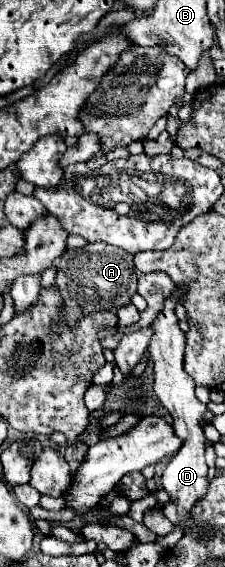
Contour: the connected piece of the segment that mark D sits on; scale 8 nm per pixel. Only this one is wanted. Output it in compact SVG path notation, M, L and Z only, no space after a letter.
M176 290L172 294L172 298L168 298L164 302L164 310L156 316L156 320L152 322L154 328L154 336L152 342L148 346L150 354L152 354L152 362L154 362L154 392L158 396L158 400L162 402L164 408L168 408L168 412L172 414L172 426L178 432L178 438L184 440L182 448L172 456L172 460L168 462L164 474L162 474L162 486L164 490L170 494L170 502L162 508L164 516L176 524L176 522L184 522L186 530L194 524L190 518L190 510L196 504L196 500L200 500L206 494L208 488L208 464L204 460L204 446L206 446L206 436L202 430L202 416L206 412L206 404L202 404L196 394L194 394L194 380L186 374L182 358L184 358L184 348L186 348L186 336L184 332L178 328L178 316L174 314L174 308L180 304L180 292Z

